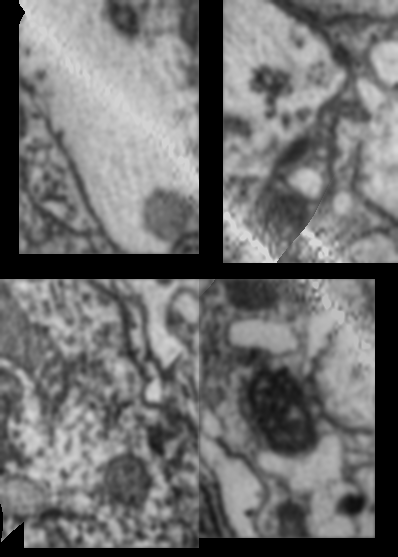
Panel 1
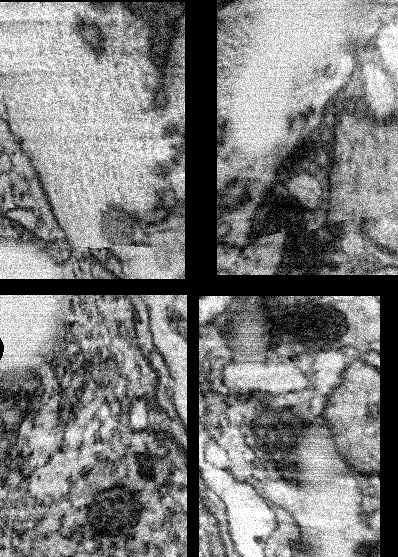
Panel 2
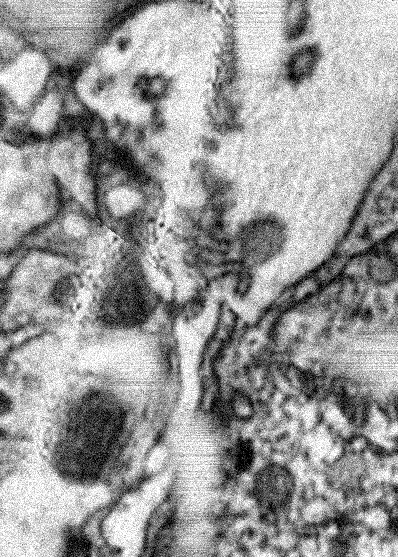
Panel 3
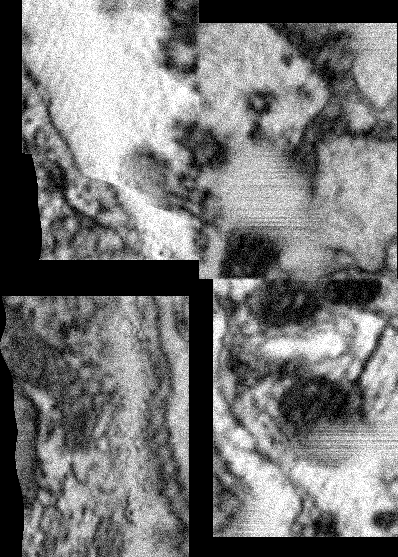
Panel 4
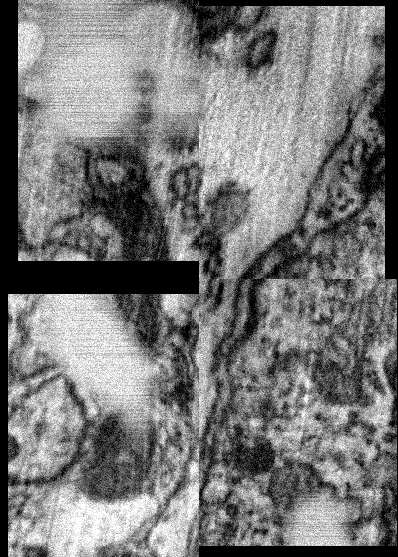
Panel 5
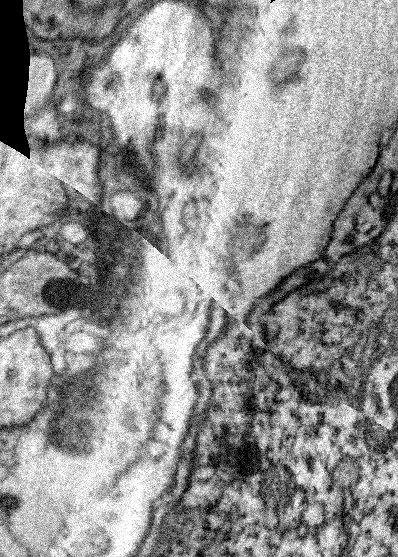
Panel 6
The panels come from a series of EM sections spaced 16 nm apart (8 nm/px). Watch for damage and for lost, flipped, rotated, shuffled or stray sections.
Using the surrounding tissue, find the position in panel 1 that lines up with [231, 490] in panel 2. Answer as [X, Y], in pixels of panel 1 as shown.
[224, 463]

